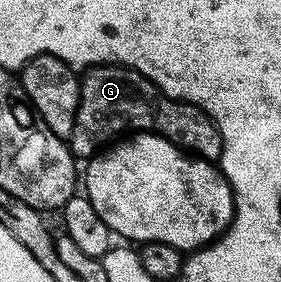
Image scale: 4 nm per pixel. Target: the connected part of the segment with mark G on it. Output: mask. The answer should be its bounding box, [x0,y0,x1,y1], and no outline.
[68,65,222,162]

